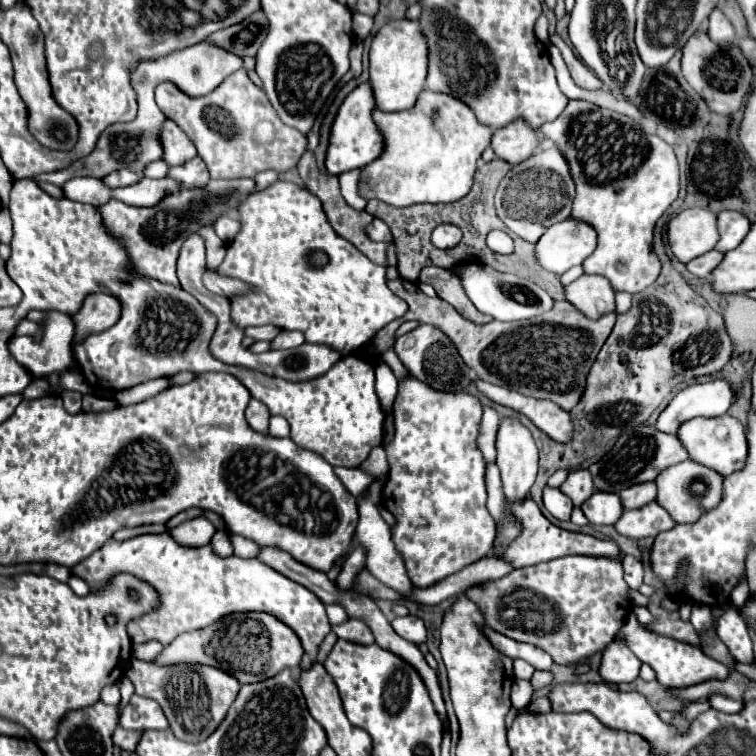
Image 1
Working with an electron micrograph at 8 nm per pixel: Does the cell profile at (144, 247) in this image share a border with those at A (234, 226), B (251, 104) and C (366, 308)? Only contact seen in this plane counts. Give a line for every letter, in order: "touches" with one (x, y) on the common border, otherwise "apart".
A: touches (224, 215)
B: touches (232, 178)
C: touches (243, 201)

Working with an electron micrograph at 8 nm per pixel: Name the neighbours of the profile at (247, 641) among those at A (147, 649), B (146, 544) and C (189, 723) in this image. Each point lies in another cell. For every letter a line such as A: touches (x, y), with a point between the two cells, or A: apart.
A: touches (159, 655)
B: touches (248, 612)
C: touches (202, 663)

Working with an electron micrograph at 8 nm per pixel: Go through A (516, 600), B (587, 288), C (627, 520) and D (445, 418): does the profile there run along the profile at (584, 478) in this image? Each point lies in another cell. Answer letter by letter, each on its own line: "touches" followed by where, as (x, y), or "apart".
A: apart
B: apart
C: apart
D: apart

